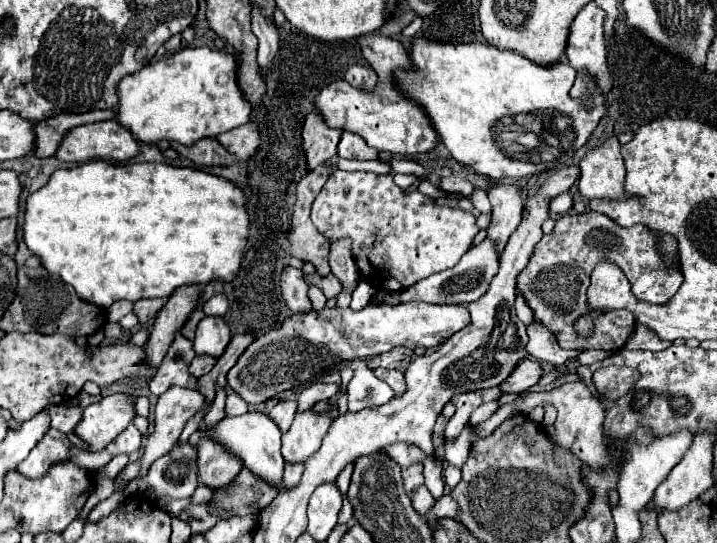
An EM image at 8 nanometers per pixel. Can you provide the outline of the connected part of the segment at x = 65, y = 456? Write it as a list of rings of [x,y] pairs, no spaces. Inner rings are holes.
[[[50,430],[24,460],[24,470],[18,470],[18,472],[28,478],[40,478],[48,472],[52,464],[62,464],[70,460],[72,456],[70,446],[72,444],[66,438],[66,434],[58,430]]]

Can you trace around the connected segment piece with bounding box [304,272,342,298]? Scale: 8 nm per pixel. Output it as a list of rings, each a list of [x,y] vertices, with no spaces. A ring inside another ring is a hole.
[[[316,272],[314,274],[304,274],[306,278],[306,282],[310,284],[310,286],[318,286],[322,292],[324,292],[324,296],[326,298],[336,298],[340,292],[342,292],[342,284],[332,276],[332,274],[328,274],[328,276],[318,276]]]

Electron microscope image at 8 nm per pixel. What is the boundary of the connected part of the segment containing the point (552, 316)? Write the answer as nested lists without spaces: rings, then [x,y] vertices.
[[[600,212],[564,214],[556,220],[552,234],[542,236],[536,244],[526,268],[516,278],[516,292],[524,296],[534,312],[534,320],[546,326],[562,348],[576,350],[620,350],[634,330],[634,314],[626,309],[606,310],[592,314],[594,329],[591,336],[580,336],[574,328],[576,320],[588,312],[587,289],[590,272],[598,260],[606,258],[622,268],[632,284],[634,296],[650,304],[666,304],[682,284],[682,272],[676,264],[666,264],[664,254],[658,250],[658,236],[642,224],[622,228]]]

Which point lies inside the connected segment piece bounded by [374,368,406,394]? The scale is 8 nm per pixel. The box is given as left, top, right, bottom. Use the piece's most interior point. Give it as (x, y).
(394, 378)

